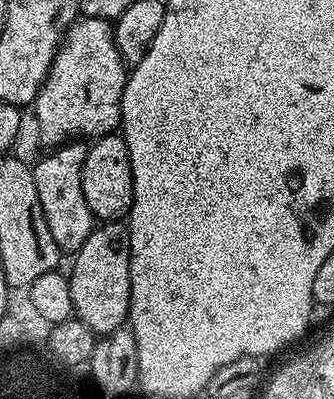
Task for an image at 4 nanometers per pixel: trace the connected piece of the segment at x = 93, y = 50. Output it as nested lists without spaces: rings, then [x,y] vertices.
[[[77,18],[68,29],[63,43],[56,50],[54,61],[48,70],[46,81],[36,94],[36,127],[41,131],[40,139],[44,145],[59,145],[69,141],[92,141],[102,135],[111,135],[120,126],[122,93],[128,80],[129,68],[118,53],[114,41],[114,27],[107,19]]]

